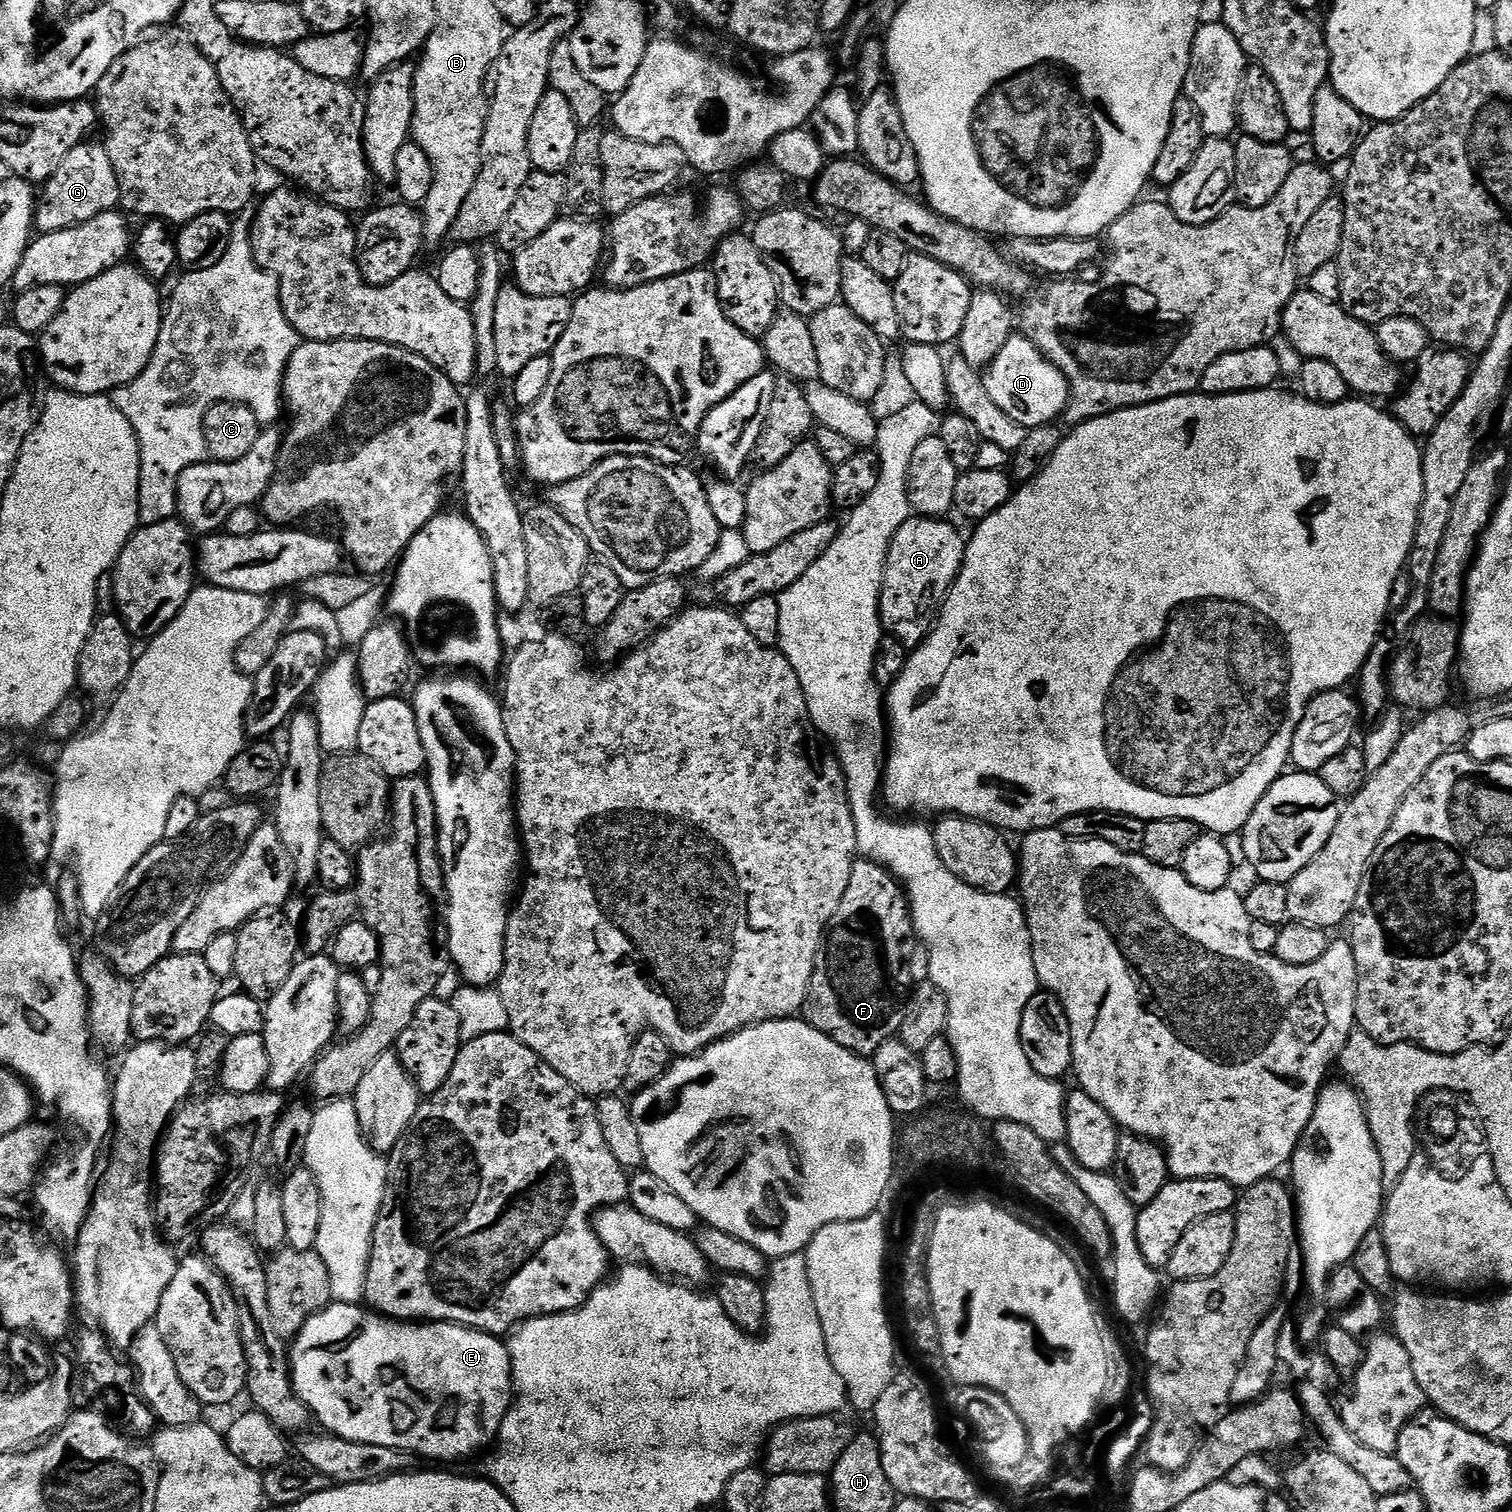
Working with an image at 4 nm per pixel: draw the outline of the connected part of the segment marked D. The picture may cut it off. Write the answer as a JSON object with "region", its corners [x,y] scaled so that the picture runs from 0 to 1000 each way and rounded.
{"region":[[[677,221],[668,223],[650,247],[651,255],[660,270],[679,284],[700,278],[708,267],[706,251]]]}

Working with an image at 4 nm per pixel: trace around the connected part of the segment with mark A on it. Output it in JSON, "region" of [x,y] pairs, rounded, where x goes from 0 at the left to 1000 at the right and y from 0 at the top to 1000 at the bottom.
{"region":[[[601,343],[591,353],[586,366],[586,374],[582,391],[582,411],[601,428],[604,430],[614,421],[615,411],[621,405],[622,399],[630,390],[630,386],[638,374],[638,355],[624,343]]]}

